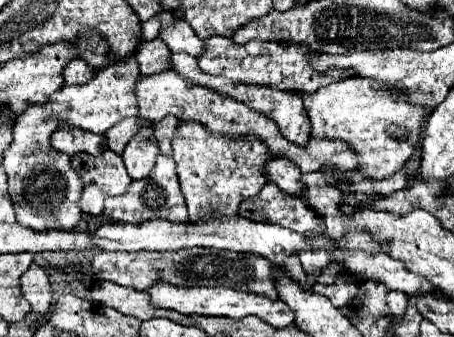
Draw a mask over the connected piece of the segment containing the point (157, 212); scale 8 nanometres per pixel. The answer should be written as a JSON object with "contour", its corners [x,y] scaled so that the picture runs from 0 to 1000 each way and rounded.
{"contour":[[[346,460],[337,507],[306,537],[293,537],[271,579],[231,596],[231,650],[262,662],[315,662],[319,650],[372,650],[372,656],[416,656],[416,632],[407,614],[407,585],[394,555],[385,478],[368,460]]]}

